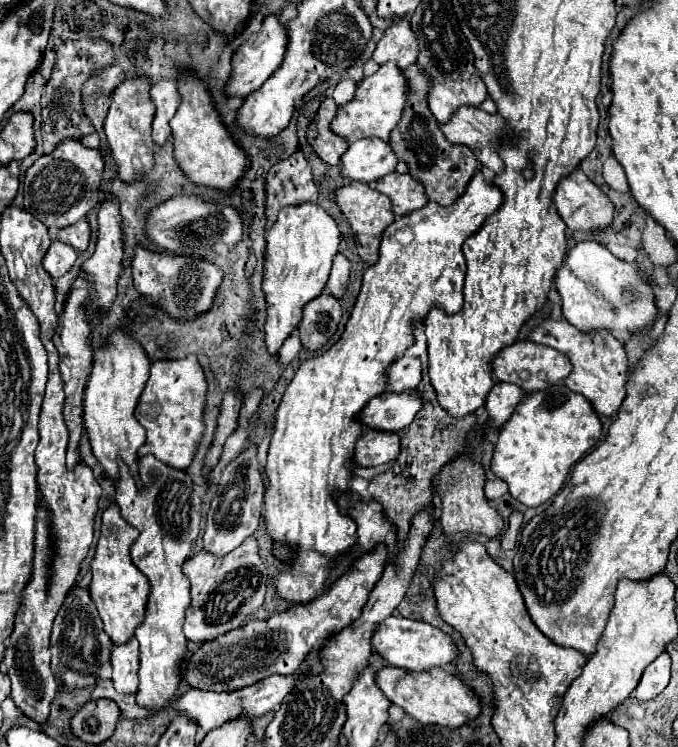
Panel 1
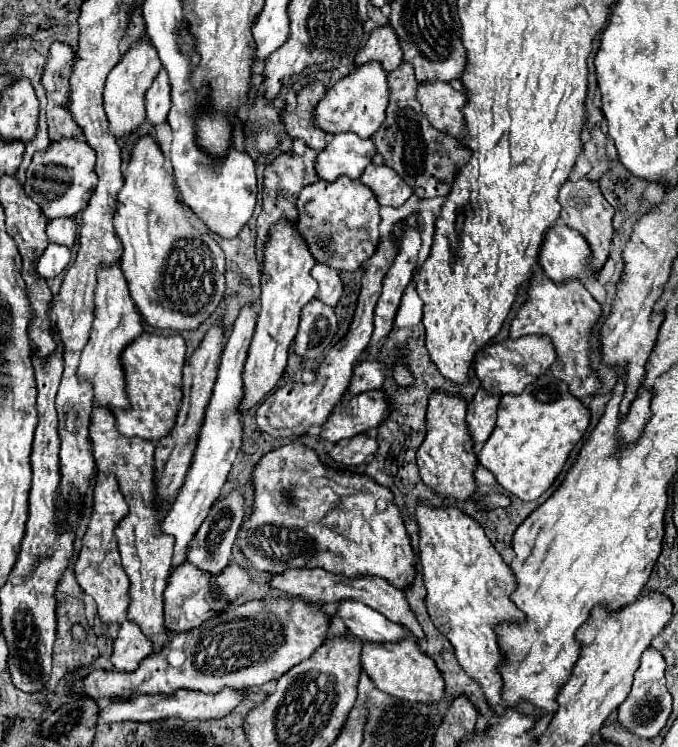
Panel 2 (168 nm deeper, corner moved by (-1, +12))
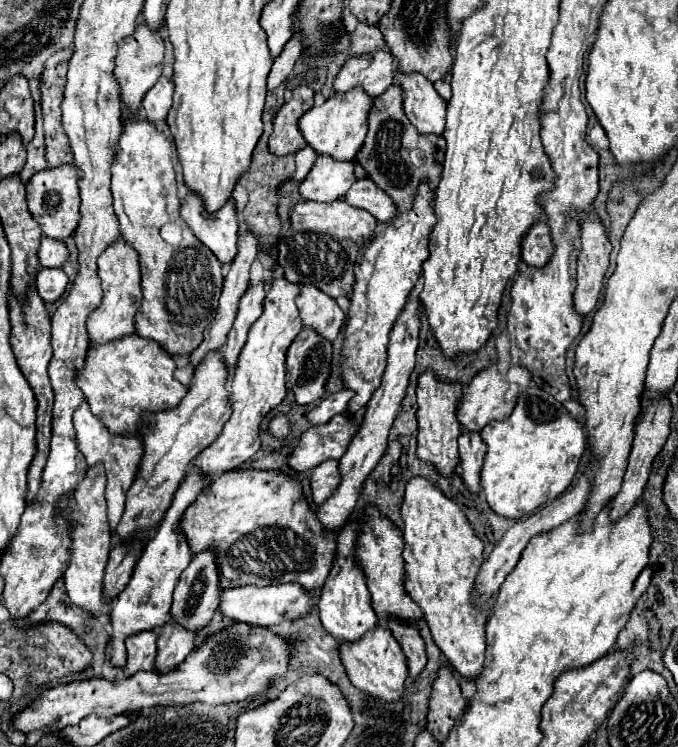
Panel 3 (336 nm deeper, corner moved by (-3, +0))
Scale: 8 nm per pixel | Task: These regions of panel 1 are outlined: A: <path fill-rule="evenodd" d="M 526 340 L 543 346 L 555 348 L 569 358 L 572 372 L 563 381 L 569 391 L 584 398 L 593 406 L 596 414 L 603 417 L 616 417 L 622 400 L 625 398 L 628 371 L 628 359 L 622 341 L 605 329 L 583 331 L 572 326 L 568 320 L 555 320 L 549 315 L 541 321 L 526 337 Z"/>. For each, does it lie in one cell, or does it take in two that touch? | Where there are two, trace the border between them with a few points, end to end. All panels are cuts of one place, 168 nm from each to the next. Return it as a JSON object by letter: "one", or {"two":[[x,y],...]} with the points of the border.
{"A":"one"}

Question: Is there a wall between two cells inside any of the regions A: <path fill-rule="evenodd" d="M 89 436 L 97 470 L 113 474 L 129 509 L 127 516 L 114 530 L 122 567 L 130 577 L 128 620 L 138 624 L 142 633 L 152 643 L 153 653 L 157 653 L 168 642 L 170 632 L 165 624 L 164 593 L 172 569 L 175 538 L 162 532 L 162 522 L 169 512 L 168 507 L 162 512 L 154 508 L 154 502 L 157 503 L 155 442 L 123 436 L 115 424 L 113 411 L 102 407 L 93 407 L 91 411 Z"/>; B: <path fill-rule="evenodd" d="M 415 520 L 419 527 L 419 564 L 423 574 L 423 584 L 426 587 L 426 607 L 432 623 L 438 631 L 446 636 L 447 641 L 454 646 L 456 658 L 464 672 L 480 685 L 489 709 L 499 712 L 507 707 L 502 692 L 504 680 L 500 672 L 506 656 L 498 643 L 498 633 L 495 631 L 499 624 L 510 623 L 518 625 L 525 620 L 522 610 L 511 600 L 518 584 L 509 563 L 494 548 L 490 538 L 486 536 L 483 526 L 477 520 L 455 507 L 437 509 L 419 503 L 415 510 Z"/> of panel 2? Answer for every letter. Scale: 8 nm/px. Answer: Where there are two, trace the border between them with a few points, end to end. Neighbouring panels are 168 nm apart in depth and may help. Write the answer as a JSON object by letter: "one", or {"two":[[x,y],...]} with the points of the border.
{"A":"one","B":"one"}

